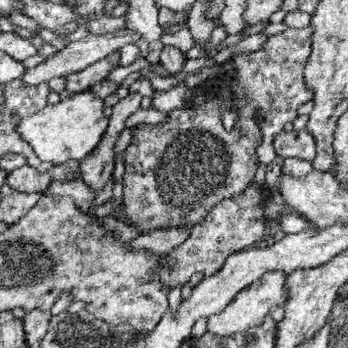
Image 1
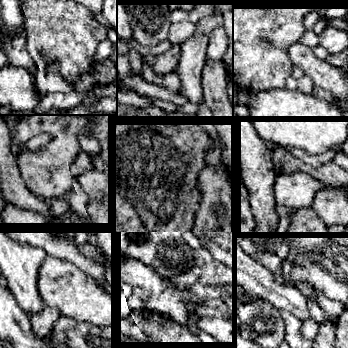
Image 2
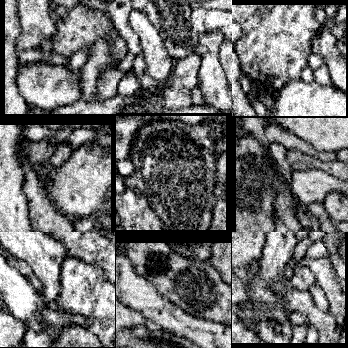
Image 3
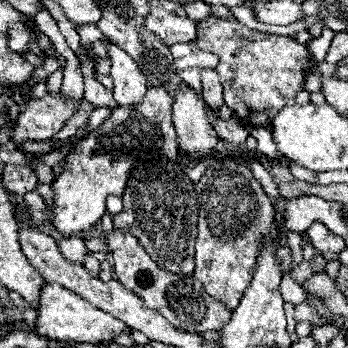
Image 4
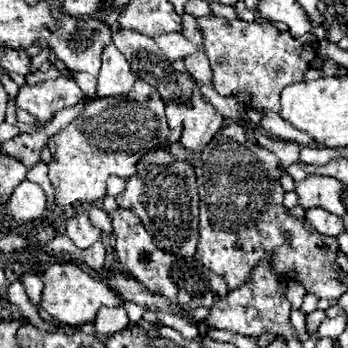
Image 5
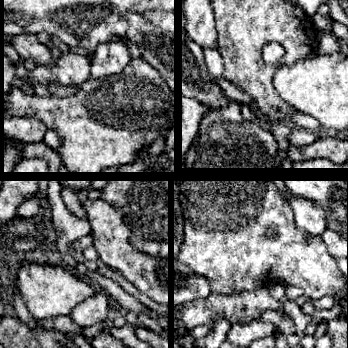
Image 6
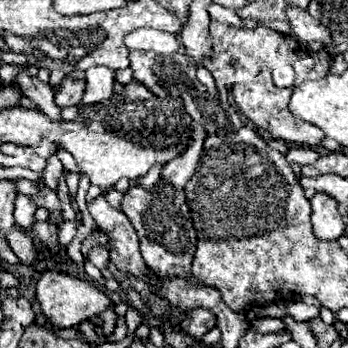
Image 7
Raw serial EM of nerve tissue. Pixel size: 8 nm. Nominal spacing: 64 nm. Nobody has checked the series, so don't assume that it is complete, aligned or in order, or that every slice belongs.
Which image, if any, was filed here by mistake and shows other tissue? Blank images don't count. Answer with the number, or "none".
none

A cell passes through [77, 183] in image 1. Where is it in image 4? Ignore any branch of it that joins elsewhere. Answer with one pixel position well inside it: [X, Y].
[343, 219]

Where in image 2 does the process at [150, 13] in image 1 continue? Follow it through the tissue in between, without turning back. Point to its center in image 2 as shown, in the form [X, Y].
[194, 50]

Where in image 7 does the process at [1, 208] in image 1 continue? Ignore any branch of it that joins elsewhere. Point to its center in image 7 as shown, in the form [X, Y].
[327, 223]

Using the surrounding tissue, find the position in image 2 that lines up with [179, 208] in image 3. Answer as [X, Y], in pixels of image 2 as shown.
[156, 207]

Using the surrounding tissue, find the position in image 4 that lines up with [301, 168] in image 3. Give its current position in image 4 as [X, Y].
[289, 194]

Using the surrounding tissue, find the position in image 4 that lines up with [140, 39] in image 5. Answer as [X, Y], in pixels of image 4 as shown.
[150, 48]

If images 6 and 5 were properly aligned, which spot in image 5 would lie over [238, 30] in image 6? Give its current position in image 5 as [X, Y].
[232, 58]

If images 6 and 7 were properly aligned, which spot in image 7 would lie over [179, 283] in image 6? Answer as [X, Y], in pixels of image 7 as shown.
[193, 290]

